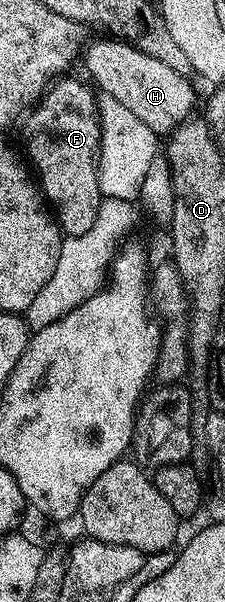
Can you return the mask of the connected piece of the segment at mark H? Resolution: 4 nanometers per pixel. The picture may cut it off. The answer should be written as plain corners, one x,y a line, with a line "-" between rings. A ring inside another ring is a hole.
114,38
104,39
84,49
83,60
85,58
85,68
89,71
88,79
98,89
101,87
108,99
115,99
120,105
127,106
136,118
146,126
151,126
153,132
172,132
175,125
192,113
189,111
197,96
188,84
190,81
171,70
166,63
159,62
158,58
141,52
132,43

